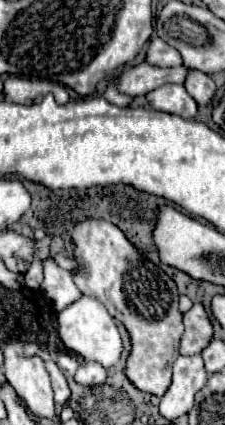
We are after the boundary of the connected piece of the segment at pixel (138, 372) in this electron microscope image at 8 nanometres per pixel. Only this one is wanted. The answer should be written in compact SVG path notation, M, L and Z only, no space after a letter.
M83 219L81 223L77 223L73 227L71 241L75 245L73 253L75 253L75 259L79 265L79 271L71 271L75 285L81 291L103 291L101 301L113 305L111 307L113 317L117 321L121 321L131 335L133 351L127 359L125 375L141 391L163 397L171 383L171 365L179 355L179 339L183 335L183 323L181 323L183 317L179 313L179 291L177 291L175 281L169 275L165 275L155 263L145 259L137 251L137 247L133 247L133 243L129 243L125 233L117 225L105 223L105 219Z

